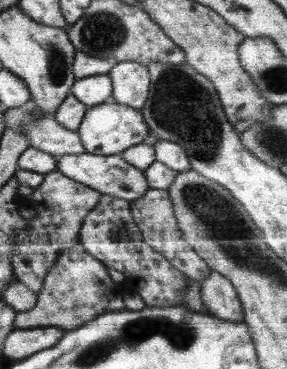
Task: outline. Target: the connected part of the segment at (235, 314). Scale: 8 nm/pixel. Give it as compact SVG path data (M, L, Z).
M209 271L206 279L201 281L202 284L202 300L206 309L211 315L215 315L220 319L228 319L229 321L243 321L243 307L237 296L232 282L228 278L224 278L220 273Z

